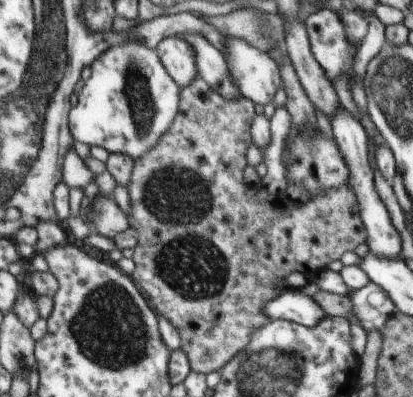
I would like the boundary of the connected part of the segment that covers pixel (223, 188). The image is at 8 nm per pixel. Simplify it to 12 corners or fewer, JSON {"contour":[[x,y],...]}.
{"contour":[[203,78],[133,160],[130,277],[221,371],[275,283],[365,243],[348,184],[243,182],[258,115]]}

